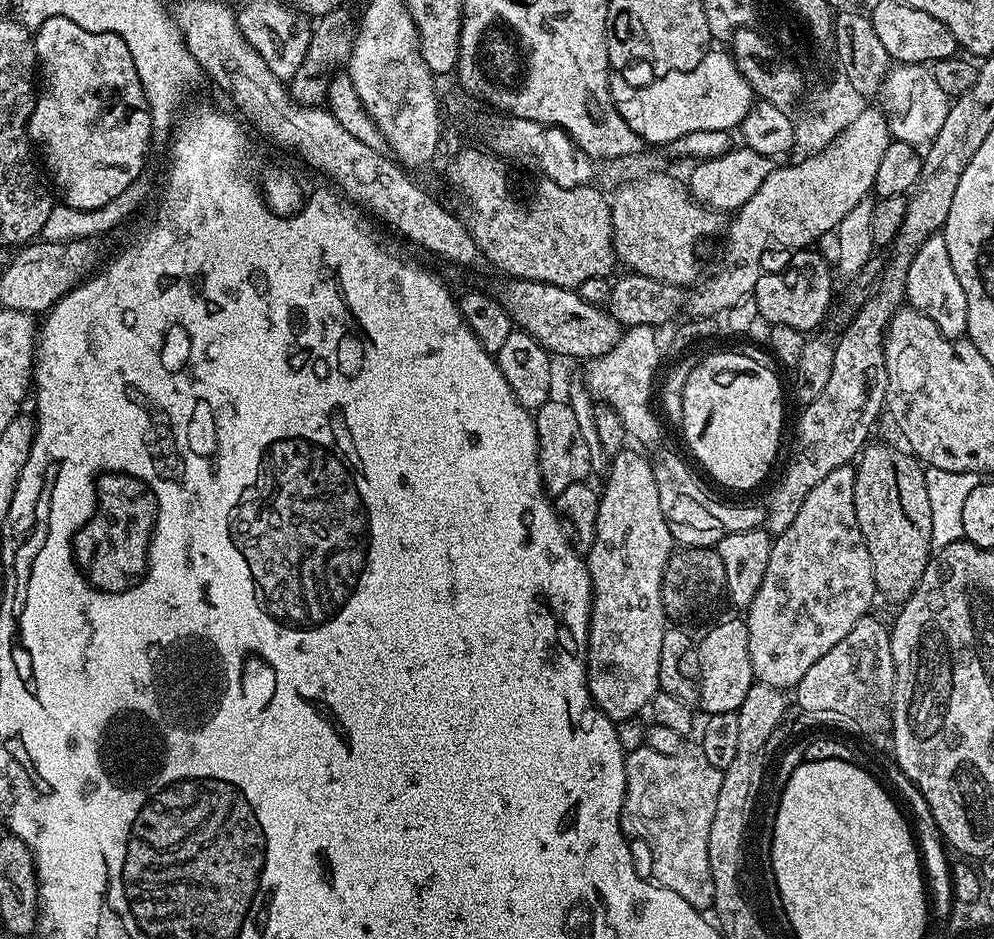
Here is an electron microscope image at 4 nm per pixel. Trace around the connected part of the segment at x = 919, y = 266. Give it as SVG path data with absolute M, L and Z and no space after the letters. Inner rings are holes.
M943 235L926 238L926 242L922 242L922 246L914 254L910 270L906 274L904 294L910 307L930 318L930 322L934 322L934 326L938 326L942 334L960 338L967 333L966 293L962 291L962 282L958 282L958 274L954 274L954 265L950 263L950 254L946 250Z

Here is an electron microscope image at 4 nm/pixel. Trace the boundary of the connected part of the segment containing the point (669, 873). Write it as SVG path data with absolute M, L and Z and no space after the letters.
M647 747L627 753L626 794L620 811L620 831L629 838L641 840L652 851L651 879L674 894L682 894L690 906L706 910L706 862L710 862L710 822L714 822L714 806L718 806L718 790L722 790L723 771L715 768L701 754L691 756L684 750L679 756L660 754Z

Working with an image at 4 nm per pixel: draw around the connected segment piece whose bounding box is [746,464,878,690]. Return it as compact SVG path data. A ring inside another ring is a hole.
M852 464L838 466L838 470L826 474L826 478L806 494L806 502L802 502L802 510L798 510L794 522L773 539L770 562L766 562L766 574L762 574L762 586L758 586L754 602L746 609L752 674L759 683L781 690L793 689L802 680L802 674L806 674L826 650L838 646L838 642L850 634L854 622L873 611L872 599L877 599L878 593L870 550L854 514L852 491L855 481L856 469Z

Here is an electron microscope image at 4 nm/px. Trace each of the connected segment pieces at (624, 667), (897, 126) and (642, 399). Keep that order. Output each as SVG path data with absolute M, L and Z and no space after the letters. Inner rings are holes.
M626 446L611 457L606 473L604 488L600 492L600 505L598 506L598 522L596 523L596 537L586 553L586 563L590 582L592 583L592 613L588 619L588 689L592 695L592 701L601 708L614 722L619 722L631 716L640 716L651 705L654 694L660 691L660 659L662 658L662 638L666 631L666 617L664 603L662 602L662 578L674 551L674 541L670 534L670 526L662 514L662 505L658 503L658 482L654 482L654 470L652 460L644 457L635 447Z
M901 64L891 67L881 84L878 94L884 105L889 135L898 141L904 141L917 148L926 146L942 130L950 97L934 82L931 69L925 65Z
M651 324L628 328L609 352L593 356L583 365L584 385L597 401L610 405L616 411L618 418L622 418L625 437L632 439L633 436L637 445L656 444L660 440L661 421L654 411L654 385L658 380L656 367L660 364L660 344L656 341L656 332Z

